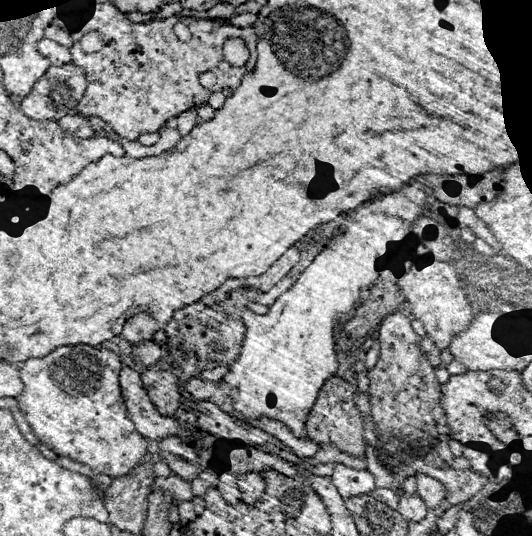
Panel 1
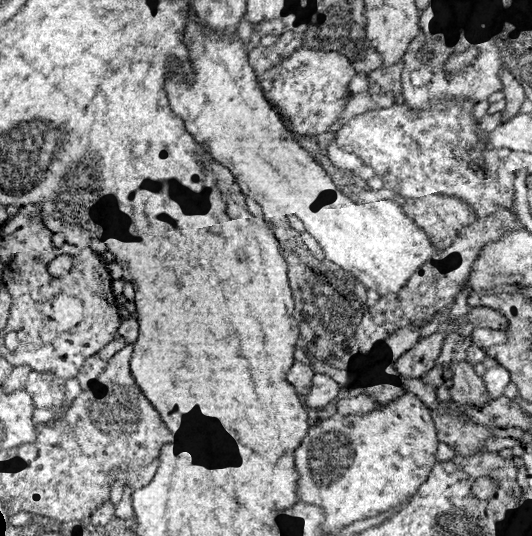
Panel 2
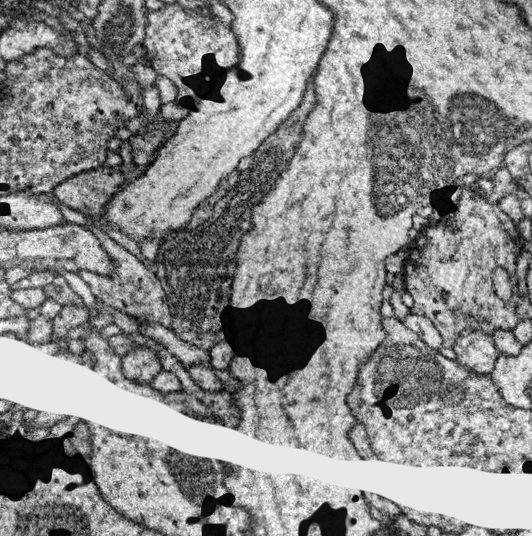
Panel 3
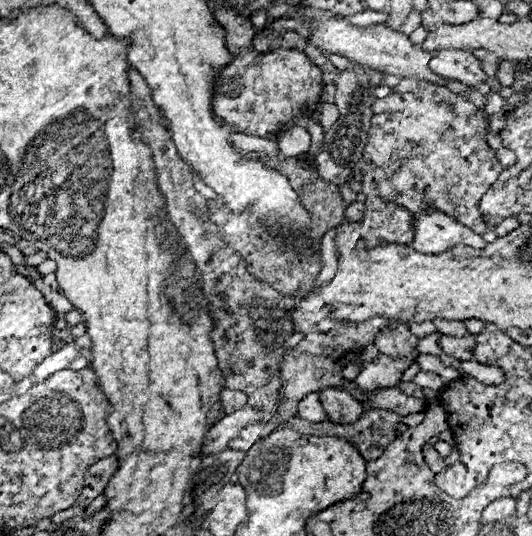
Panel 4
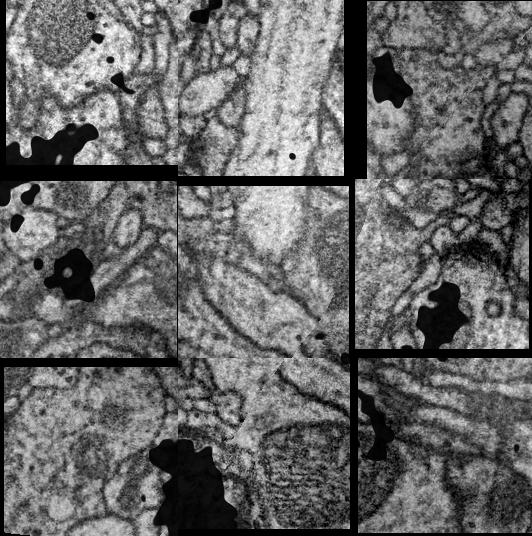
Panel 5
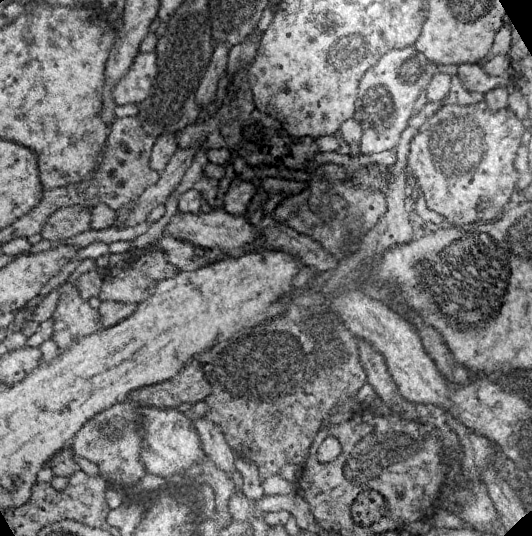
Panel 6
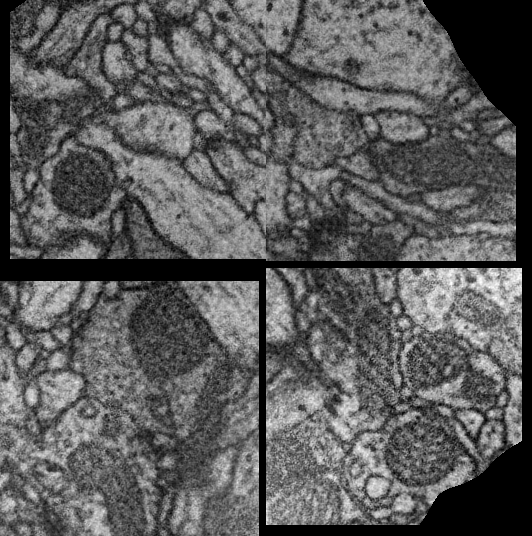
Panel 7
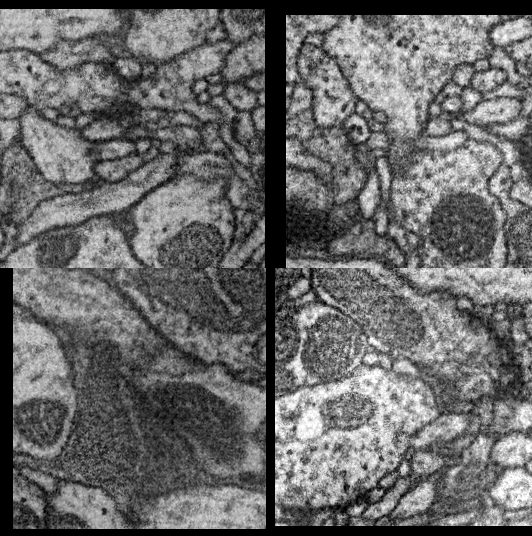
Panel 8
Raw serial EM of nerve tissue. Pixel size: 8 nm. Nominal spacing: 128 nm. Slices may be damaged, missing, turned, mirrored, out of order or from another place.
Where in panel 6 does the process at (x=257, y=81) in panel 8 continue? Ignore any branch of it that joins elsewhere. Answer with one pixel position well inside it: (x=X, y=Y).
(x=13, y=366)

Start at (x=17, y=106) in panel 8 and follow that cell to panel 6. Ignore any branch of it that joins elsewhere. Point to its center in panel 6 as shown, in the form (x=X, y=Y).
(x=188, y=202)

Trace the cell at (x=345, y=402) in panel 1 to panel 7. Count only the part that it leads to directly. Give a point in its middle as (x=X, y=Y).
(x=149, y=250)

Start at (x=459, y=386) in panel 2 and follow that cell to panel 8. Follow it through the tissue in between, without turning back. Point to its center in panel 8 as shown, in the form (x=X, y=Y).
(x=67, y=55)

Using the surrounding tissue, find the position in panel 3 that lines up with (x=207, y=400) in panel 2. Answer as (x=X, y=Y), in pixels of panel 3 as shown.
(x=314, y=369)

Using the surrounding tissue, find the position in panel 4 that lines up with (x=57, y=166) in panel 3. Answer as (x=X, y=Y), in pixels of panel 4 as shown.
(x=423, y=196)

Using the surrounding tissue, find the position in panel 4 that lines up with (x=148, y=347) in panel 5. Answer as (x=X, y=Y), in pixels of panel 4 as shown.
(x=123, y=398)

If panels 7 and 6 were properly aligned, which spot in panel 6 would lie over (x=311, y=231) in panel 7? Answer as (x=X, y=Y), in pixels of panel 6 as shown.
(x=219, y=193)

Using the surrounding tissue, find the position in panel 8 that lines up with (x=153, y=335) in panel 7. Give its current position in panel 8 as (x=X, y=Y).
(x=311, y=201)

